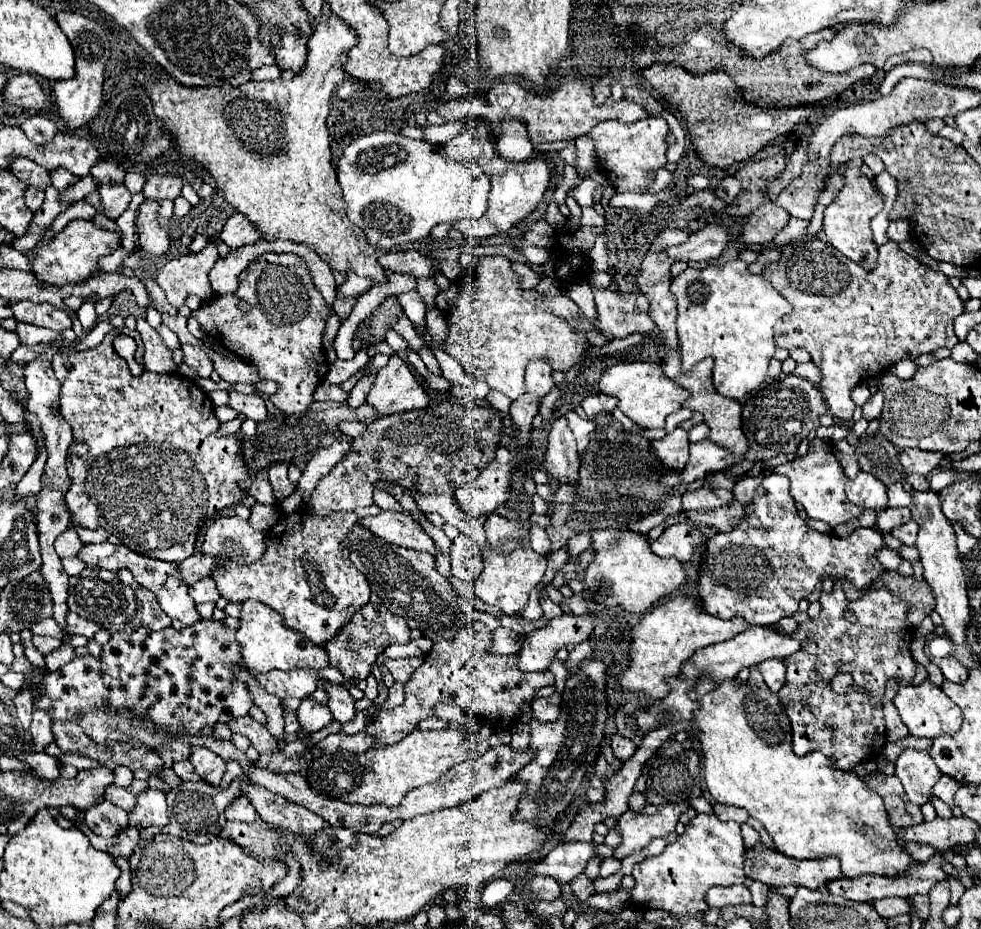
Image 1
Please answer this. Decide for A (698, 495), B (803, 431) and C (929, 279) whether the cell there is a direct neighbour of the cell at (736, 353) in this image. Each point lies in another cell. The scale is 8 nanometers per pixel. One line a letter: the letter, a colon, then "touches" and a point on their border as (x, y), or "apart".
A: apart
B: touches (753, 391)
C: touches (783, 315)

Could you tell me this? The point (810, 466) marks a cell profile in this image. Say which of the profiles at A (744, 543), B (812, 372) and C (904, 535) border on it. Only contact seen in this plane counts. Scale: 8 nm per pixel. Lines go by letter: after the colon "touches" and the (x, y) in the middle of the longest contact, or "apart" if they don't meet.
A: touches (789, 490)
B: apart
C: apart

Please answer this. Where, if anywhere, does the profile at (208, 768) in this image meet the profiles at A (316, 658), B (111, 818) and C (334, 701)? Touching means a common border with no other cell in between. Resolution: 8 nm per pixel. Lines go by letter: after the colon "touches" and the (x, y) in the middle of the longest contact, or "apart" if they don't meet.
A: apart
B: apart
C: apart

